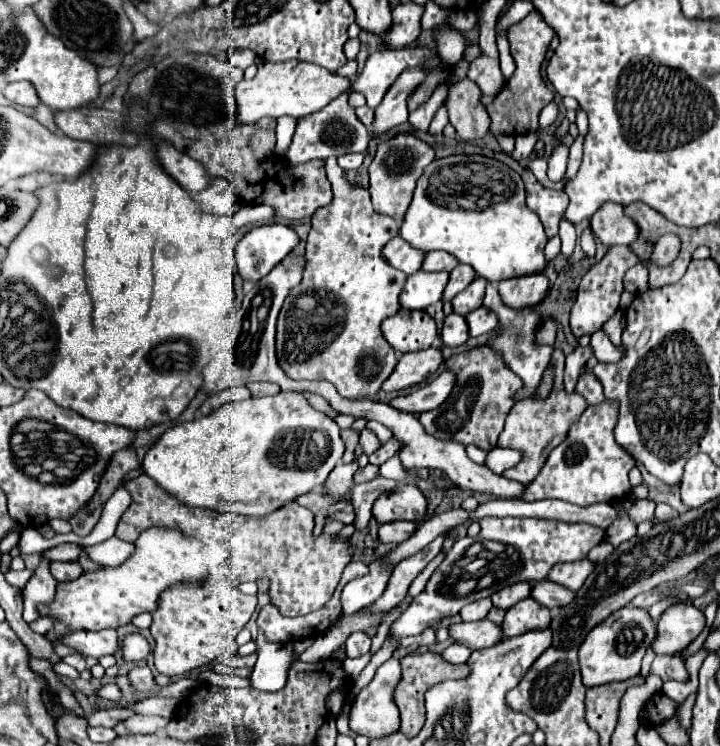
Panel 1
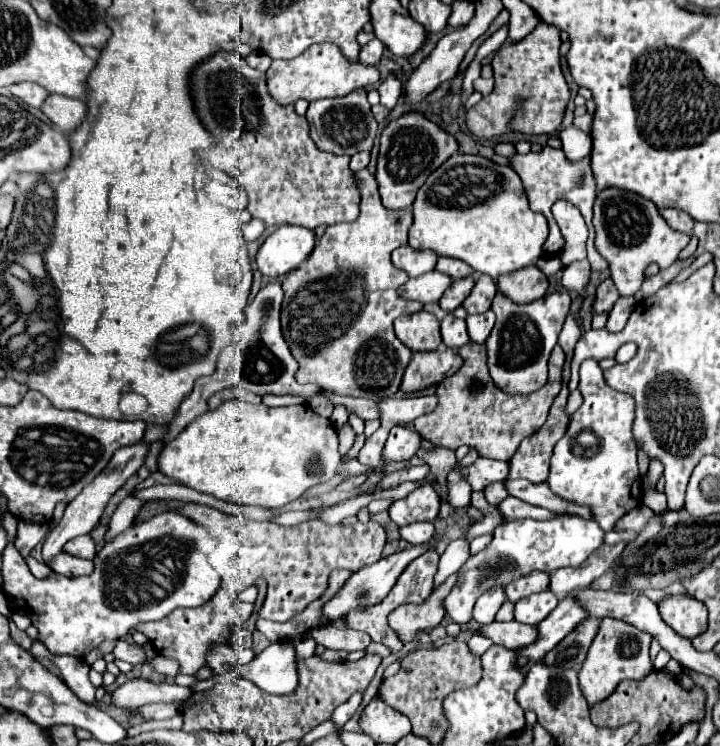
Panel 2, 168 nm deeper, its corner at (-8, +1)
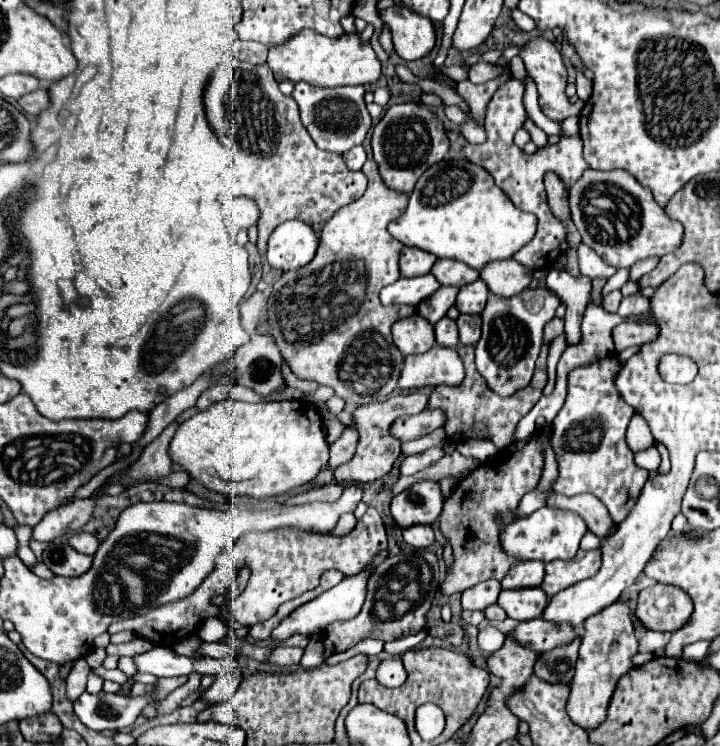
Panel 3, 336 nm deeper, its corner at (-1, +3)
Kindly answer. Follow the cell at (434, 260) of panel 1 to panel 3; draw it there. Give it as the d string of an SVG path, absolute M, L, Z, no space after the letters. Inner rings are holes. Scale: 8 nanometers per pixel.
M436 260L432 266L432 274L438 278L440 284L444 286L464 286L474 282L480 272L474 268L468 268L466 264L458 260Z

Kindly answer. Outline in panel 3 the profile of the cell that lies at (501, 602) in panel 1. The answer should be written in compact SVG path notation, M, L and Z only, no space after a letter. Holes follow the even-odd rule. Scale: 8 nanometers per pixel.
M526 560L514 564L502 580L504 590L518 590L518 588L534 588L540 586L544 578L544 564L538 560Z

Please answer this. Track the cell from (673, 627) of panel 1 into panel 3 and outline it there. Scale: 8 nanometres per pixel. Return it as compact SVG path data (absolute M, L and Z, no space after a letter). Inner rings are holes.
M656 584L640 592L634 614L648 630L676 632L690 620L692 600L676 586Z

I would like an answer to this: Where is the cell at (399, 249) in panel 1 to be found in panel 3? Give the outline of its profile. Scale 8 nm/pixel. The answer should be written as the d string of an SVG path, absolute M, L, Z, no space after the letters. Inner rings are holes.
M404 246L400 252L400 274L408 278L424 276L430 272L434 262L436 262L436 256L432 256L430 252L424 252L412 246Z

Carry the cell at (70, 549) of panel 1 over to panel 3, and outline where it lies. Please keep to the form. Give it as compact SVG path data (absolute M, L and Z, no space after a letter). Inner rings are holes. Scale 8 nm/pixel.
M76 532L74 536L70 536L68 538L68 544L72 546L72 548L76 548L76 552L80 552L80 554L94 554L96 550L98 550L98 540L96 540L96 536L94 534L88 534L88 532Z

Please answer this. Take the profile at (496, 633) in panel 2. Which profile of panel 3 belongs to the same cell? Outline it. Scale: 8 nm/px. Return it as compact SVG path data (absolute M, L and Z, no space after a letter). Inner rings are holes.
M536 618L536 620L520 622L506 636L510 636L512 640L518 640L518 644L524 648L532 648L534 652L546 652L556 646L568 644L572 638L576 638L576 632L570 624L556 626L552 622Z

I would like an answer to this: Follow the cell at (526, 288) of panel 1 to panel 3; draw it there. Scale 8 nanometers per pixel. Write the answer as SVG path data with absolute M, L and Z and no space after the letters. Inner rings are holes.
M500 260L486 264L480 272L480 278L486 282L488 290L498 296L516 296L532 282L532 270L524 268L516 260Z

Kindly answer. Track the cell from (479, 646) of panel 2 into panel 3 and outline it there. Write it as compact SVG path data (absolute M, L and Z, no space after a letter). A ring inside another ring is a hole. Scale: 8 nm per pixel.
M486 628L486 630L480 630L478 632L478 646L486 652L496 652L498 648L502 648L504 644L504 634L496 628Z

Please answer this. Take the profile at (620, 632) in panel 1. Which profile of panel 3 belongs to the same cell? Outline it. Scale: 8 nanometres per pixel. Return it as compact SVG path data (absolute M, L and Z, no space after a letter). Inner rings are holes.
M614 602L602 612L590 616L584 622L584 636L580 644L580 656L576 662L576 674L570 682L570 698L566 712L570 720L584 730L592 730L604 722L610 696L628 670L634 668L632 656L638 652L638 638L632 626L632 610L628 602Z

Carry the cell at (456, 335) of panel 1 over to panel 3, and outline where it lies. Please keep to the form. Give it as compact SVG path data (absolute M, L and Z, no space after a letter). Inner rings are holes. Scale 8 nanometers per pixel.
M444 316L442 320L438 320L434 324L434 330L436 330L436 342L440 346L456 348L456 344L458 344L458 328L456 328L454 320L450 320L448 316Z

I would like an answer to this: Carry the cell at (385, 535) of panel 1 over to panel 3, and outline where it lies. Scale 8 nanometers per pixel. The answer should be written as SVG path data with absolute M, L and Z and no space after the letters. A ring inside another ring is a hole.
M414 524L412 528L404 528L404 540L416 548L428 548L434 542L434 532L426 524Z

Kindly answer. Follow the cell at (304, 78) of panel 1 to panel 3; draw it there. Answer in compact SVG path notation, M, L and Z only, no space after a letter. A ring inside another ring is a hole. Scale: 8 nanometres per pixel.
M300 32L292 36L284 46L270 48L268 66L276 76L276 82L308 82L320 88L372 84L380 78L380 60L370 44L362 44L356 34L344 34L338 38L326 38L318 32Z

